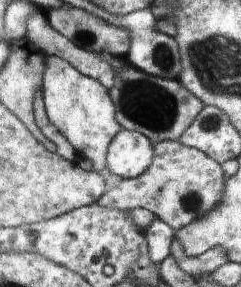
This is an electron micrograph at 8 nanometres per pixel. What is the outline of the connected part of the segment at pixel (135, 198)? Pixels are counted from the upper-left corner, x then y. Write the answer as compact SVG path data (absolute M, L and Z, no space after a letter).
M162 141L156 145L155 158L146 172L136 178L123 179L96 203L123 211L145 208L177 231L221 203L225 197L225 178L221 164L202 151L178 141Z

